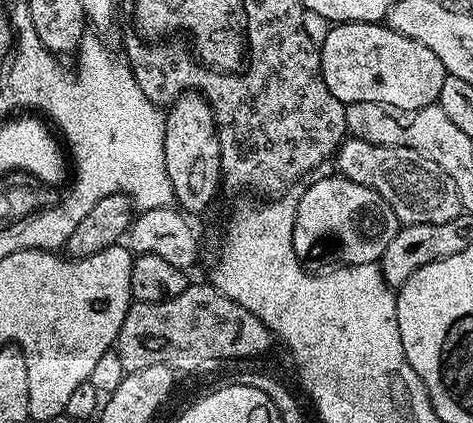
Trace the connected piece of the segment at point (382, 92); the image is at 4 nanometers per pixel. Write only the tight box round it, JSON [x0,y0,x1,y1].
[319,22,447,108]

